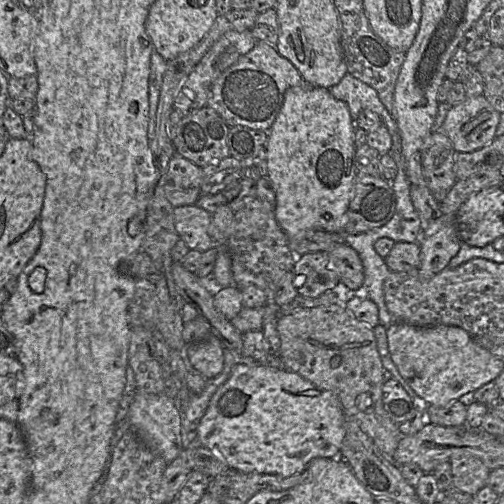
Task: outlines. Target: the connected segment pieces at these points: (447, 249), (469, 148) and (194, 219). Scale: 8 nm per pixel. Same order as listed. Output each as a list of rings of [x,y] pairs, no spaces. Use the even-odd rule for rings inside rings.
[[[442,214],[423,232],[421,263],[417,275],[427,281],[447,267],[458,253],[461,240],[455,225],[455,215]]]
[[[483,96],[466,97],[452,106],[436,132],[443,132],[456,152],[473,152],[496,137],[500,113]]]
[[[196,204],[174,207],[173,213],[175,229],[190,250],[203,252],[215,246],[209,234],[211,213]]]

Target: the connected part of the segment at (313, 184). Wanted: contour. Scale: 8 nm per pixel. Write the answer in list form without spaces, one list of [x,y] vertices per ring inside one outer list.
[[[308,85],[288,88],[282,106],[268,129],[266,142],[268,178],[275,192],[274,215],[288,237],[303,230],[344,232],[349,203],[354,196],[357,174],[353,122],[348,105],[336,99],[329,89]]]

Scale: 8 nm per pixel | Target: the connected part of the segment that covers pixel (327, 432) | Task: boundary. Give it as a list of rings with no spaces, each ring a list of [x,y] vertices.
[[[235,364],[230,378],[216,391],[210,400],[207,411],[198,429],[197,440],[200,444],[218,454],[221,454],[230,468],[243,473],[270,474],[290,477],[302,473],[311,460],[318,457],[337,458],[345,435],[346,414],[336,394],[332,391],[318,388],[300,374],[289,369],[277,369],[263,364]]]

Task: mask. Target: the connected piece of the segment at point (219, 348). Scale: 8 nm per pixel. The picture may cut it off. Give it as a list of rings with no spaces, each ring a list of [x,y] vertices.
[[[213,334],[201,342],[187,344],[187,354],[206,379],[217,377],[224,368],[224,345]]]

